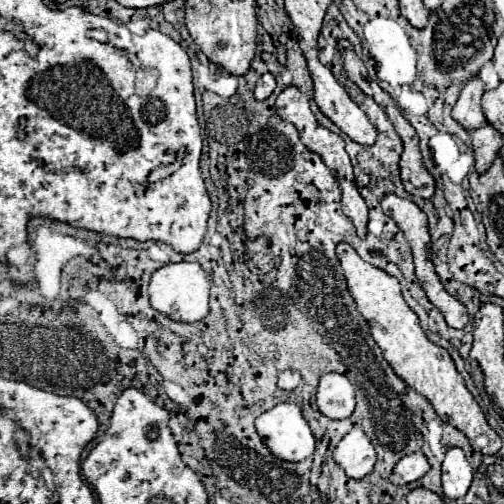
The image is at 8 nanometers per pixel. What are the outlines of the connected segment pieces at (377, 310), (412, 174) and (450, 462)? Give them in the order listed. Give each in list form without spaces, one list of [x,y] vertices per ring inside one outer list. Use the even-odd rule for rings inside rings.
[[[340,242],[336,246],[336,254],[338,254],[340,266],[344,270],[348,292],[354,298],[358,312],[368,320],[370,334],[372,334],[374,342],[382,348],[382,354],[384,354],[386,362],[394,368],[396,376],[402,378],[418,394],[422,394],[434,406],[436,414],[444,422],[456,426],[460,432],[464,432],[470,446],[476,452],[496,454],[502,446],[500,436],[490,428],[480,406],[476,404],[476,400],[472,398],[468,388],[464,386],[464,380],[456,372],[456,366],[454,366],[448,350],[432,344],[426,338],[426,334],[422,332],[418,316],[412,312],[412,308],[402,298],[400,282],[394,276],[386,274],[384,270],[364,262],[356,254],[356,250],[346,242]]]
[[[394,106],[388,118],[404,142],[404,152],[400,156],[400,176],[402,176],[402,184],[406,192],[410,192],[412,196],[420,196],[420,198],[432,198],[434,178],[422,164],[422,154],[418,148],[418,136],[414,128],[410,128],[410,122]]]
[[[448,448],[442,462],[442,488],[448,498],[464,498],[472,482],[472,466],[460,448]]]

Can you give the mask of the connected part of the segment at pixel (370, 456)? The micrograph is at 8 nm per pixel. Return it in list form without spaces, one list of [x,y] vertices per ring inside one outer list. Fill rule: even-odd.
[[[362,430],[348,432],[334,448],[332,458],[354,480],[368,476],[376,464],[374,446],[370,444],[368,436]]]

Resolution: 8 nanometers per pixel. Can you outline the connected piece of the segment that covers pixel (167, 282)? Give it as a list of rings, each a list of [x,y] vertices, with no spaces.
[[[178,262],[158,268],[150,278],[150,304],[174,322],[198,322],[208,316],[208,292],[210,282],[206,272],[196,262]]]

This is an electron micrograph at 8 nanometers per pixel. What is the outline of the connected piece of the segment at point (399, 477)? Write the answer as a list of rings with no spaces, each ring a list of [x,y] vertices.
[[[414,452],[414,454],[408,454],[404,456],[392,470],[390,474],[390,482],[392,484],[410,484],[410,482],[416,482],[420,480],[426,472],[430,470],[430,464],[426,460],[426,456],[422,452]]]

